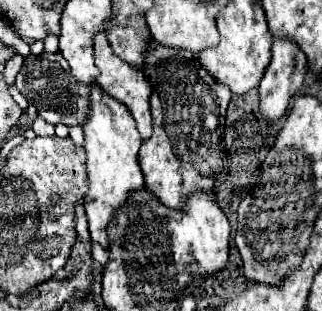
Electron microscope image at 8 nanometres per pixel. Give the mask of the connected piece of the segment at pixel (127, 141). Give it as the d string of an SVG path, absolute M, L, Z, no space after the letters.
M91 84L91 116L83 126L83 132L85 132L87 178L89 178L89 192L85 194L89 234L93 242L109 250L107 226L115 220L115 212L127 202L131 192L145 188L143 174L137 160L137 152L143 140L137 132L135 120L127 110L127 106L107 96L97 84Z

